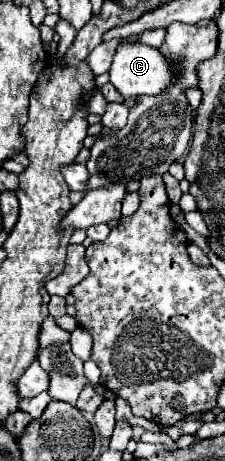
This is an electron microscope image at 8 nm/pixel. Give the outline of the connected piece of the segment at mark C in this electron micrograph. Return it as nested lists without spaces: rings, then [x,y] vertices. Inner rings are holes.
[[[121,42],[117,46],[109,76],[111,76],[111,84],[119,90],[123,100],[131,100],[131,98],[143,96],[143,94],[157,96],[159,90],[165,90],[169,86],[173,72],[157,48],[151,48],[151,46],[145,46],[139,42]]]

